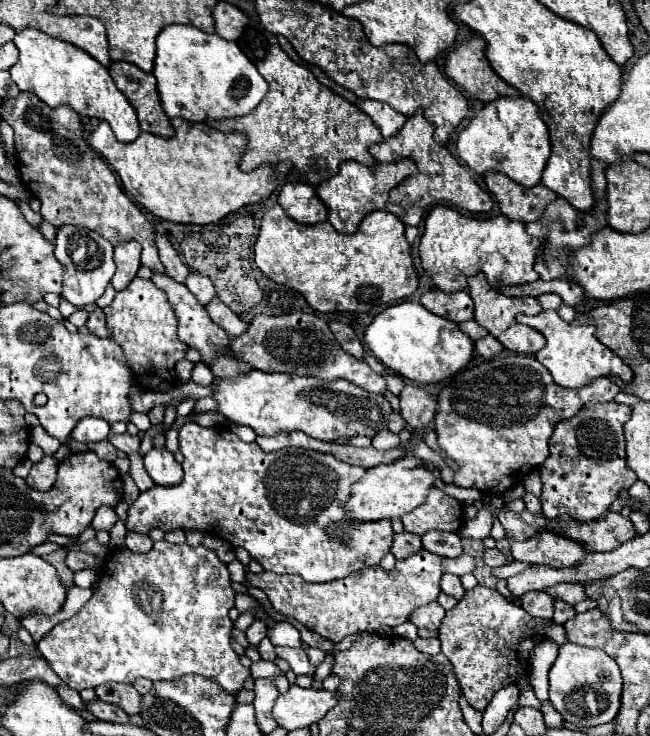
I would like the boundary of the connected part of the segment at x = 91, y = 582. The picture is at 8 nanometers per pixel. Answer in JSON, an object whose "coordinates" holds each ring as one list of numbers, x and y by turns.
{"coordinates":[[83,570,75,574,75,584,81,588,93,588,97,584,97,574,95,570]]}

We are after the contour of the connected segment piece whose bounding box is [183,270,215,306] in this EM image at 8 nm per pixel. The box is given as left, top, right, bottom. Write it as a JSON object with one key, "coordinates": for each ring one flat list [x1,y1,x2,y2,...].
{"coordinates":[[191,270,183,284,185,284,193,294,195,294,197,302,199,302,199,304,203,304,203,306,205,306,205,304,215,296,215,288,213,288,211,280,209,280,207,276,203,276,201,272]]}

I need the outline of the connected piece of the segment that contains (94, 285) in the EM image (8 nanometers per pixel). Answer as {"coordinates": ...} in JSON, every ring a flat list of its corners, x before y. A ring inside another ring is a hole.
{"coordinates":[[61,226,57,230,55,240,55,258,63,264,63,292,61,296,71,302,75,308,85,308,95,304,99,296,103,296,105,288,115,274,113,262,113,246,101,238,97,232,81,228,81,226]]}

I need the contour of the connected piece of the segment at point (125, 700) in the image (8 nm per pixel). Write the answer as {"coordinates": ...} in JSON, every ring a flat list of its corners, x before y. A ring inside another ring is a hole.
{"coordinates":[[103,684,95,692,97,692,99,700,123,708,129,716,141,712,141,698,143,696,133,686,127,686,127,684]]}

